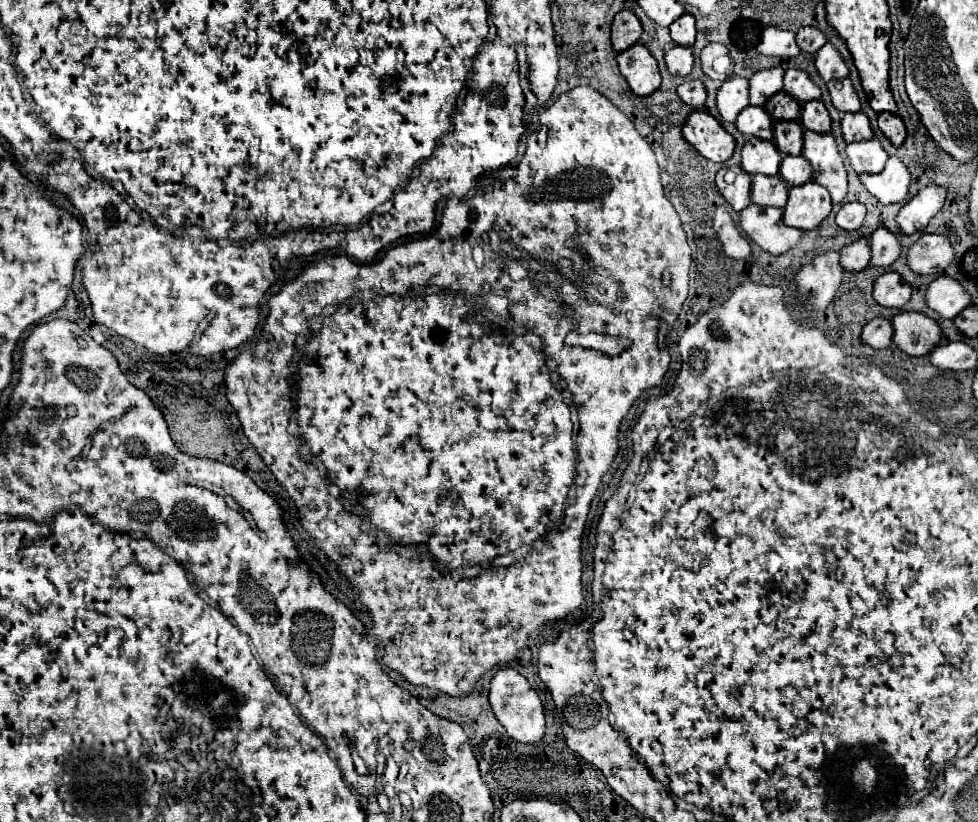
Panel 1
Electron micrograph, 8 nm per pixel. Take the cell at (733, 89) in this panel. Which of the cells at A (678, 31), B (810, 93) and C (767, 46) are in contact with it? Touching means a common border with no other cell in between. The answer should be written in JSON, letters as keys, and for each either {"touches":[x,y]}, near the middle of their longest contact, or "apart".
{"A":"apart","B":"apart","C":"apart"}

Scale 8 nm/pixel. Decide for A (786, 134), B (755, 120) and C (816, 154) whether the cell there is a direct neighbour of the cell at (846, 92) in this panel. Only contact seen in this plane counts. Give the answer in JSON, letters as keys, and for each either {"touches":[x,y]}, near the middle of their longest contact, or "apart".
{"A":"apart","B":"apart","C":"apart"}

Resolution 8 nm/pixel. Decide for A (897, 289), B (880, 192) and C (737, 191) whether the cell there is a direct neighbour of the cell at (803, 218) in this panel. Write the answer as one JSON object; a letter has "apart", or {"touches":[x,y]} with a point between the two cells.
{"A":"apart","B":"apart","C":"apart"}

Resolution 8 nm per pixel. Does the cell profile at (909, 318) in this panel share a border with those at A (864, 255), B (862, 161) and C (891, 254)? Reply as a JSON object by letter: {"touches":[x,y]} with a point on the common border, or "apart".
{"A":"apart","B":"apart","C":"apart"}

